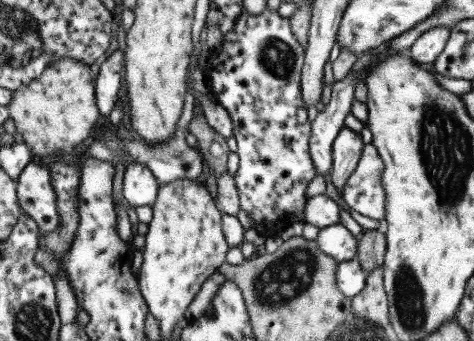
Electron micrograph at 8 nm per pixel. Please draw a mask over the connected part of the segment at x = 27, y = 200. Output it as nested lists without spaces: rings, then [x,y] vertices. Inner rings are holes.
[[[27,164],[17,178],[16,192],[20,206],[35,220],[41,236],[54,235],[60,215],[48,168]]]

